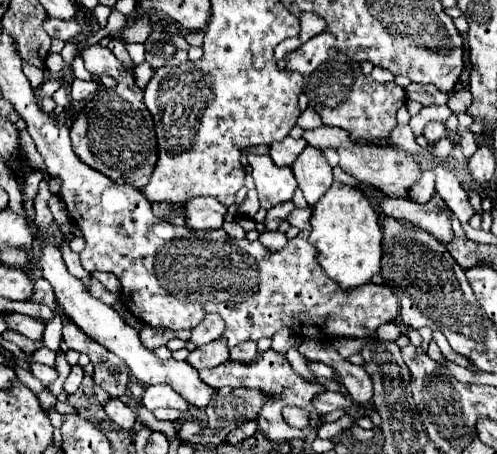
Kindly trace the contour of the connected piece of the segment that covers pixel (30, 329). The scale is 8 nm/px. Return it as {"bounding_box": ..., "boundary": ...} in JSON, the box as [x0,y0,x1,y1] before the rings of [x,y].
{"bounding_box":[4,312,44,340],"boundary":[[[6,312],[4,320],[8,324],[10,330],[16,330],[32,340],[42,340],[42,332],[44,332],[44,322],[40,320],[32,320],[30,316],[18,314],[18,312]]]}

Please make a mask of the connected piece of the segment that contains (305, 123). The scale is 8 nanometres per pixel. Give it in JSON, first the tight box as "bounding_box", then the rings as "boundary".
{"bounding_box":[296,108,322,130],"boundary":[[[306,108],[302,114],[300,114],[300,118],[298,118],[298,122],[296,122],[302,130],[308,130],[308,128],[316,128],[316,126],[320,126],[322,122],[320,122],[320,116],[312,110],[312,108]]]}

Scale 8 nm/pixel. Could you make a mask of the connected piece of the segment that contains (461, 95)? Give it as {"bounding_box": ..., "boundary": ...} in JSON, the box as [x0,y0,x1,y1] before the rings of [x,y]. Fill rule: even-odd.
{"bounding_box":[448,90,472,114],"boundary":[[[460,90],[460,92],[454,92],[448,100],[448,108],[456,114],[466,114],[468,112],[468,106],[472,104],[472,96],[468,90]]]}

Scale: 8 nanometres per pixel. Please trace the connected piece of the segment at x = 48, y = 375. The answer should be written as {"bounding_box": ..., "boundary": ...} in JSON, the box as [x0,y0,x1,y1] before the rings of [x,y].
{"bounding_box":[32,364,58,382],"boundary":[[[32,364],[32,374],[34,374],[36,378],[44,378],[44,382],[52,382],[52,380],[58,378],[56,368],[46,366],[46,364]]]}

